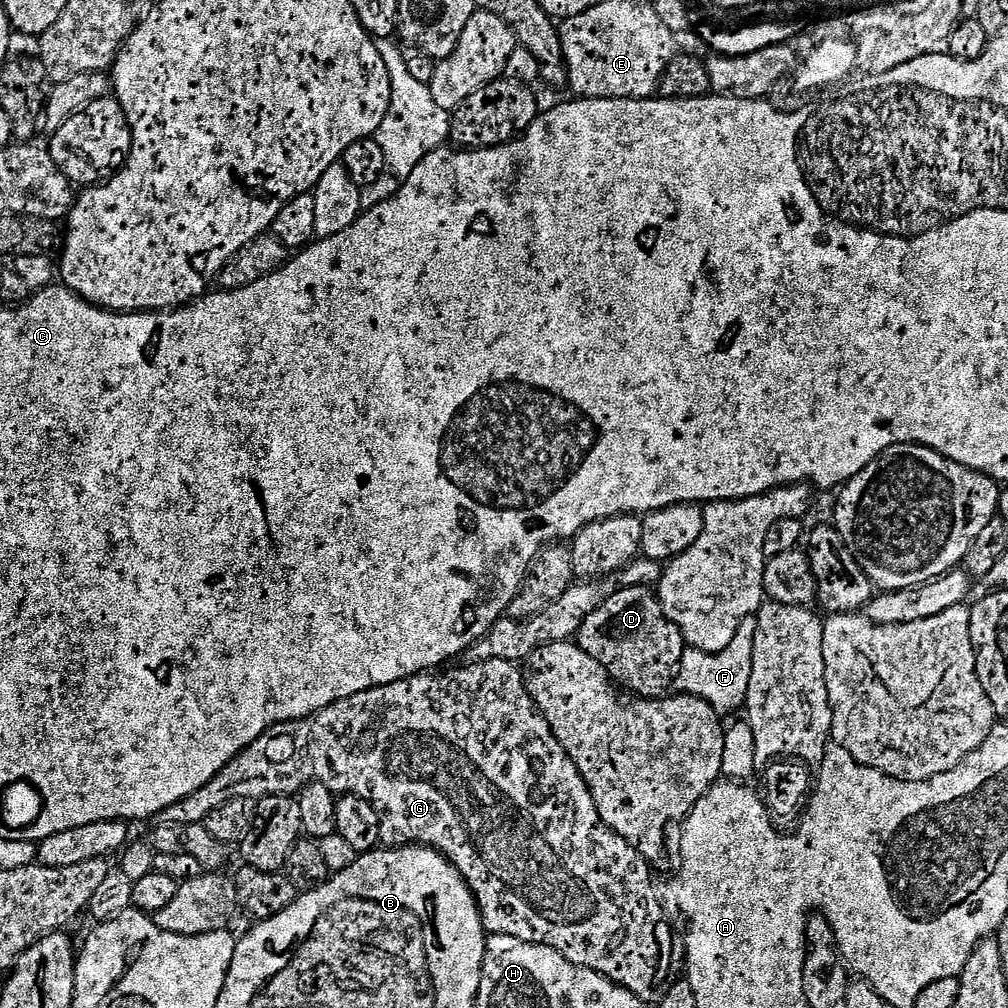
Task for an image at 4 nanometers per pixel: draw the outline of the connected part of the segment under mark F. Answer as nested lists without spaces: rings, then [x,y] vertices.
[[[755,619],[742,622],[742,626],[738,626],[738,634],[734,634],[734,642],[730,642],[730,646],[721,652],[703,652],[697,648],[685,647],[678,681],[679,691],[686,696],[702,698],[721,714],[736,712],[739,708],[741,711],[748,703],[750,670],[754,666],[755,629]]]

